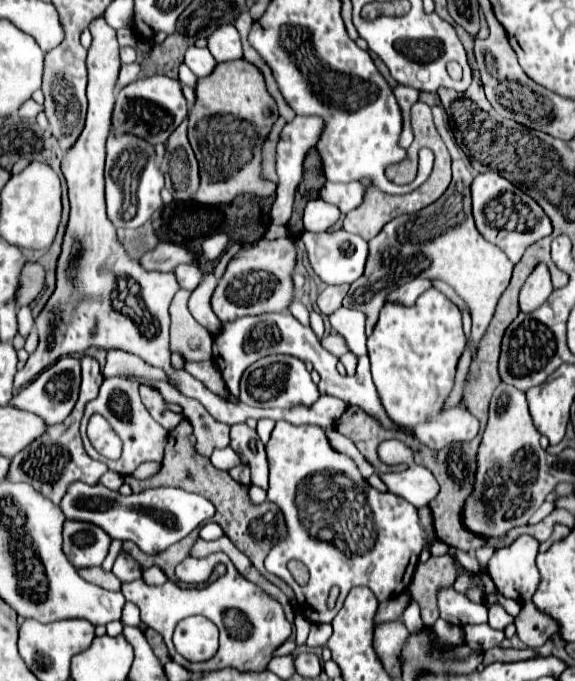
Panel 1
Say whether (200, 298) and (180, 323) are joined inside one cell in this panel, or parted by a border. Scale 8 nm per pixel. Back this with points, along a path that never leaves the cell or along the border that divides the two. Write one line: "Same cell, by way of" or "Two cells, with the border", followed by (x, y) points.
Two cells, with the border (191, 291), (189, 301), (187, 302), (187, 308), (189, 309), (189, 312), (193, 315), (193, 318), (196, 318), (197, 322), (201, 323), (212, 335)

